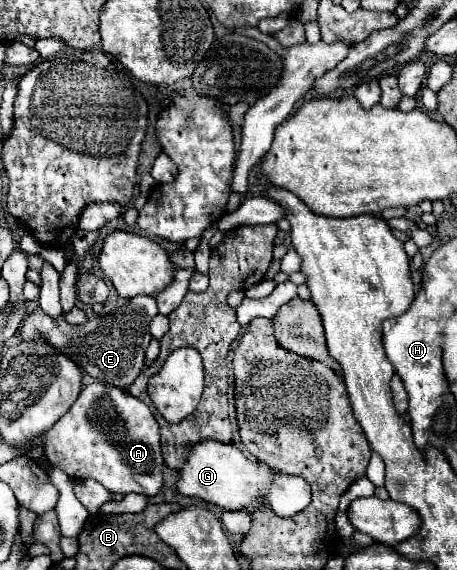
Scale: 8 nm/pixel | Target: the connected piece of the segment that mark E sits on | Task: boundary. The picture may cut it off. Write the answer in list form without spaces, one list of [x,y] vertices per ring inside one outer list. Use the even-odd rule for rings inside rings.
[[[133,297],[109,315],[89,317],[83,325],[69,325],[65,317],[49,317],[45,311],[35,309],[23,319],[19,327],[19,341],[45,339],[53,349],[73,359],[87,375],[99,379],[101,383],[127,389],[145,367],[145,349],[151,341],[149,321],[157,315],[157,303],[153,297]]]

